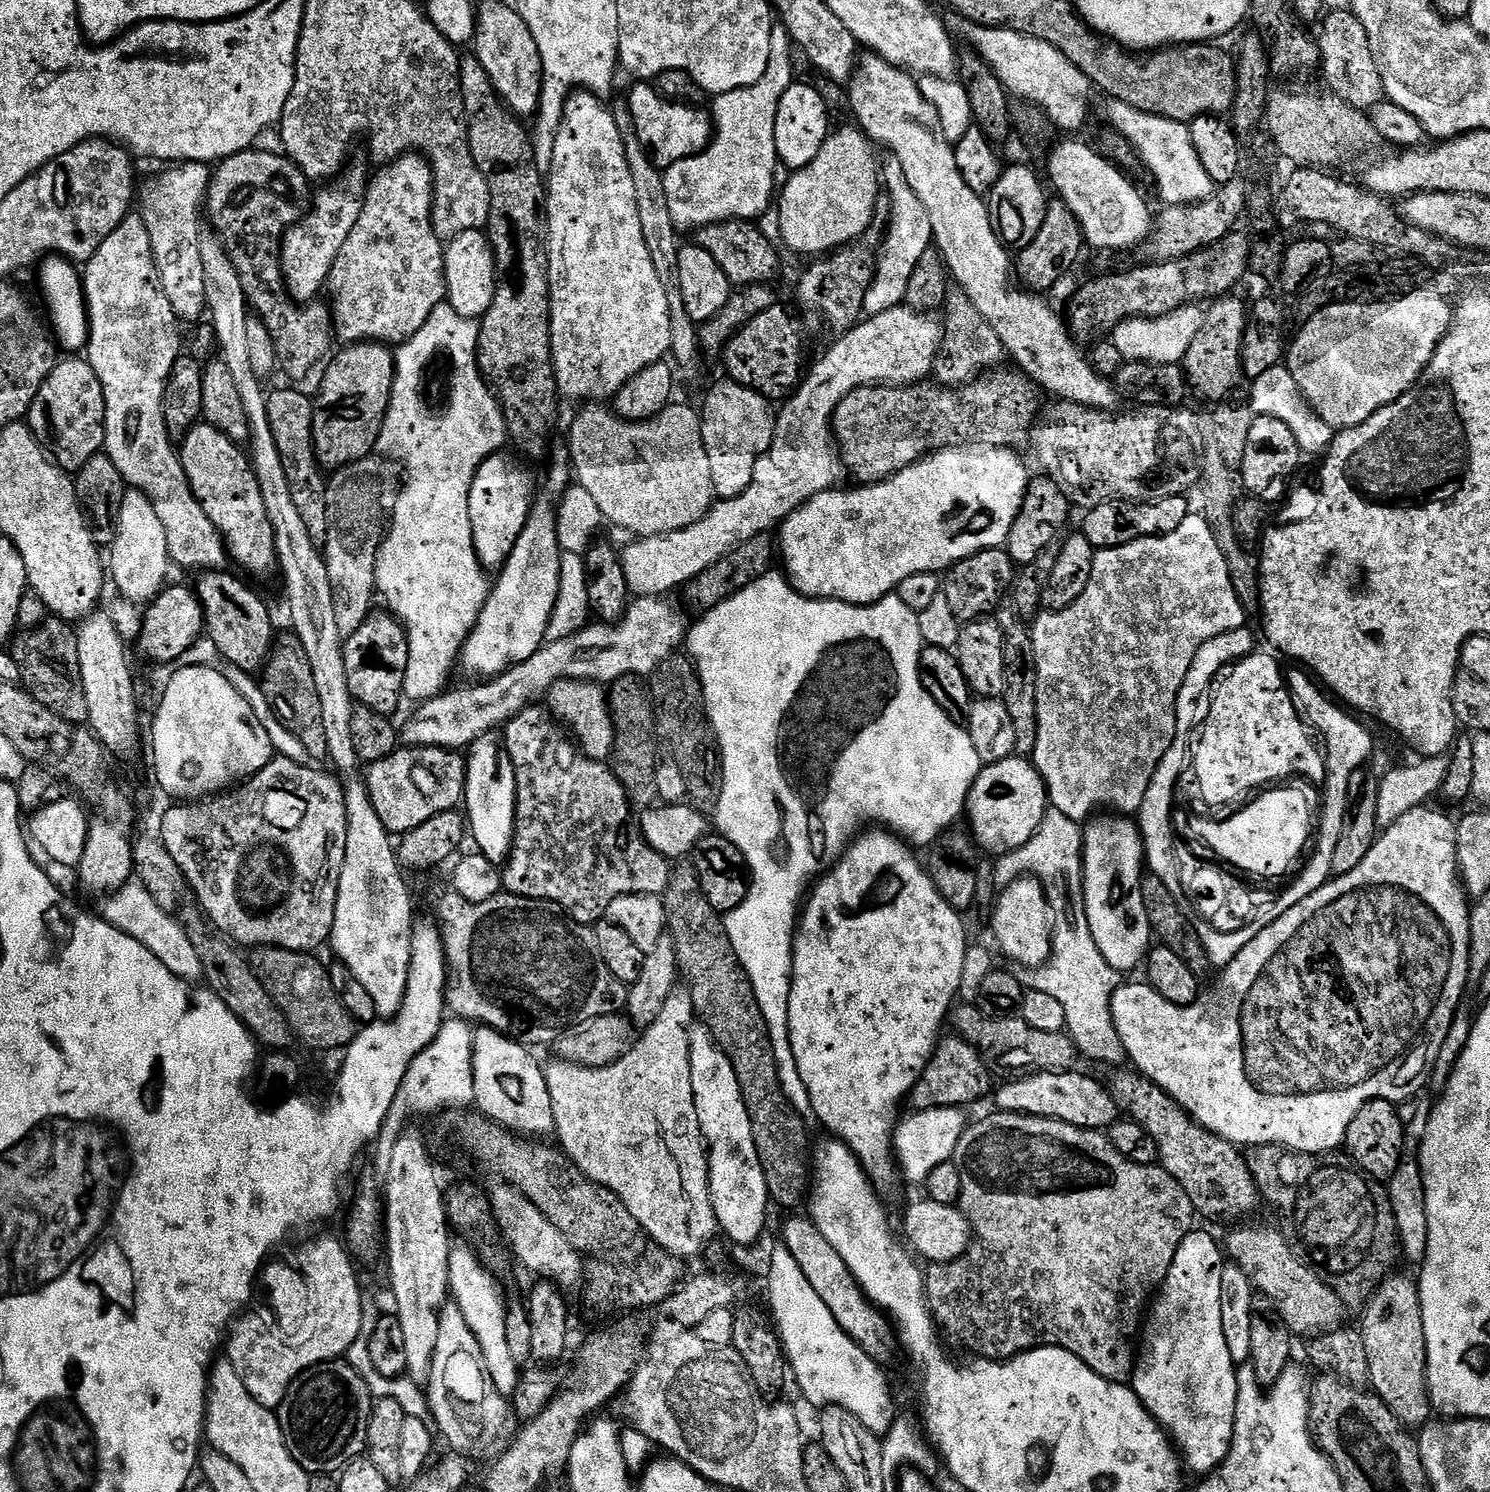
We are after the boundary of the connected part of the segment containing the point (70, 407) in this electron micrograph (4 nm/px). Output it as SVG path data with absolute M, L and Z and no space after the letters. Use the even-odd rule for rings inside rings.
M64 359L42 382L42 390L38 390L38 398L30 406L26 423L36 439L46 446L51 459L65 472L75 474L104 447L104 391L87 359Z

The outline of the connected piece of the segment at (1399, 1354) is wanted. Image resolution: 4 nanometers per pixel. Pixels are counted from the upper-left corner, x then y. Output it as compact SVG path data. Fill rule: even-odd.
M1389 1275L1363 1309L1366 1358L1370 1358L1370 1388L1409 1430L1423 1429L1433 1419L1428 1393L1428 1351L1422 1322L1420 1289L1408 1276Z

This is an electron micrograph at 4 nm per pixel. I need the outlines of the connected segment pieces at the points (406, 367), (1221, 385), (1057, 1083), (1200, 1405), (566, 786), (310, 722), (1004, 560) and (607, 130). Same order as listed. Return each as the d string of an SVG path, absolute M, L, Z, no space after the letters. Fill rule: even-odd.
M447 303L439 304L434 314L427 319L426 325L395 351L396 381L376 443L376 452L393 462L399 462L402 468L404 463L403 471L406 473L406 483L396 503L388 535L378 554L376 586L379 595L384 595L385 602L389 604L385 605L408 633L408 665L403 695L415 702L432 700L449 687L448 675L452 667L457 667L464 643L468 641L468 635L472 633L490 591L490 580L484 577L485 569L476 557L468 503L470 486L478 466L482 466L487 456L493 456L505 447L506 429L503 407L486 383L475 356L479 341L480 326L477 321L464 320ZM442 346L451 353L460 373L452 384L448 405L441 412L435 412L424 401L424 388L420 383L424 380L425 370Z
M1220 298L1211 309L1207 309L1202 330L1198 330L1198 338L1190 342L1190 350L1186 350L1182 367L1188 378L1188 387L1204 400L1224 400L1242 381L1240 371L1240 355L1242 340L1248 326L1249 309L1244 308L1240 300Z
M1037 1070L1031 1076L1009 1079L995 1089L995 1107L1001 1112L1020 1112L1023 1116L1045 1116L1051 1120L1061 1120L1070 1126L1089 1130L1107 1129L1112 1120L1114 1101L1111 1093L1090 1076L1080 1072L1043 1072Z
M1193 1230L1188 1233L1187 1238L1178 1246L1174 1254L1174 1262L1168 1271L1168 1277L1158 1289L1158 1295L1151 1305L1146 1316L1146 1327L1142 1332L1142 1347L1139 1349L1136 1358L1136 1369L1132 1371L1130 1387L1142 1403L1144 1408L1156 1420L1156 1423L1168 1433L1173 1445L1178 1449L1183 1463L1188 1464L1199 1474L1211 1474L1223 1464L1225 1458L1232 1449L1234 1438L1234 1418L1236 1417L1236 1403L1238 1402L1238 1378L1236 1373L1238 1365L1230 1358L1230 1349L1226 1346L1226 1334L1222 1334L1222 1270L1226 1263L1225 1253L1216 1245L1216 1240L1208 1232Z
M544 706L526 707L504 724L502 743L516 768L516 829L512 852L502 868L502 884L511 895L551 900L573 920L589 926L595 925L619 896L633 892L663 897L672 868L641 836L639 823L633 822L633 805L607 763L584 755Z
M285 630L275 637L272 655L268 657L262 673L264 693L273 710L280 715L287 728L306 746L313 761L329 759L326 746L326 726L322 726L322 702L318 698L318 686L314 686L314 670L310 670L310 654L295 632Z
M1003 547L987 548L947 569L942 580L942 594L946 602L950 602L954 618L961 625L970 624L991 617L1005 603L1017 575L1017 565L1012 563Z
M577 90L564 104L564 121L554 142L552 167L546 172L546 239L548 241L548 289L552 303L552 365L556 371L556 390L565 401L608 402L616 391L642 370L661 363L667 352L673 351L670 338L670 306L666 306L666 290L658 282L658 270L646 250L646 238L642 238L642 222L638 222L638 194L634 194L634 177L630 175L630 162L626 158L624 135L616 121L615 111L604 105L605 101L593 92Z

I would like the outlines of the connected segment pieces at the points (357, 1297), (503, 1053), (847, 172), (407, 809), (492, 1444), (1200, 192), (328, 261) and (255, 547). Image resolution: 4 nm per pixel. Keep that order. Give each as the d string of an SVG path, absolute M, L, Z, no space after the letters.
M332 1236L312 1240L305 1248L296 1252L296 1264L265 1263L262 1269L262 1288L268 1295L268 1304L276 1315L276 1320L264 1316L244 1314L231 1325L226 1337L226 1358L242 1374L246 1390L262 1402L262 1406L276 1410L286 1398L289 1386L301 1374L317 1364L327 1364L329 1360L339 1360L352 1348L352 1343L365 1331L364 1296L360 1293L360 1280L349 1249Z
M483 1026L475 1029L472 1038L472 1069L474 1070L474 1094L476 1095L475 1107L480 1108L479 1115L501 1124L510 1132L515 1132L525 1138L548 1138L555 1133L554 1110L550 1102L550 1090L546 1086L544 1068L539 1064L527 1047L495 1032L492 1028Z
M851 127L852 128L840 128L837 132L835 129L835 131L829 135L828 139L825 140L822 150L818 150L818 158L814 158L814 162L810 162L810 166L795 169L795 171L789 175L792 177L790 177L785 184L783 181L782 187L779 189L778 211L780 213L780 238L783 247L788 247L792 252L801 252L802 255L808 256L807 258L816 258L821 254L827 254L835 249L844 247L846 244L851 244L853 240L859 240L867 228L873 227L874 221L876 220L876 201L881 199L882 196L882 180L878 175L878 164L876 168L876 156L872 153L872 151L874 151L872 141L860 131L859 127Z
M397 747L386 758L367 765L366 783L374 810L392 834L403 834L443 812L461 807L468 765L459 751L436 747Z
M454 1302L445 1304L440 1315L438 1346L426 1381L426 1404L429 1409L432 1407L431 1419L434 1424L436 1419L435 1427L438 1432L440 1427L453 1453L461 1453L467 1458L492 1458L509 1443L508 1427L514 1423L509 1401L498 1392L484 1363L482 1346Z
M1115 102L1107 106L1109 122L1132 143L1133 150L1148 167L1153 182L1160 187L1160 196L1165 205L1200 204L1216 195L1218 186L1202 167L1202 162L1194 151L1194 142L1190 142L1190 130L1185 121L1167 120L1164 116L1146 114L1134 106Z
M351 168L347 169L343 179L336 182L341 184L321 187L324 189L317 196L315 193L311 201L310 214L284 235L284 245L280 247L280 269L284 271L284 286L288 289L288 295L301 306L313 303L319 297L316 295L325 291L334 262L342 246L346 246L346 238L350 238L350 230L354 230L364 208L370 180L369 177L364 177L362 169Z
M207 422L190 429L178 448L188 484L202 510L206 510L206 518L220 532L229 557L256 576L268 576L278 568L274 526L266 514L266 502L252 461L240 452L243 451L229 436Z

